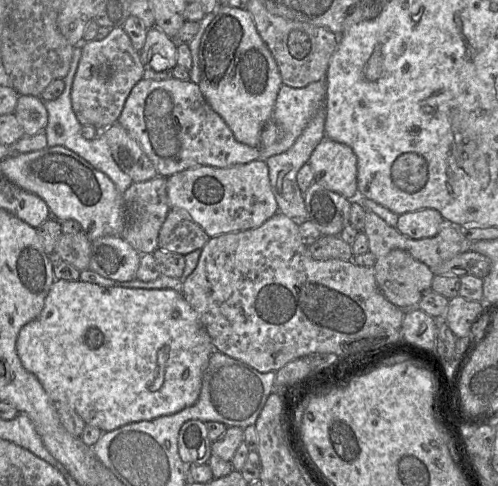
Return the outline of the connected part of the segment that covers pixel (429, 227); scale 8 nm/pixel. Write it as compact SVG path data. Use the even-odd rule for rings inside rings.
M426 208L400 214L395 227L406 236L421 239L435 236L445 223L437 210Z

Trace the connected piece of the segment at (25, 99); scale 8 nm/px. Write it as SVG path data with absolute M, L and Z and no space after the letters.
M19 95L14 115L25 135L33 136L45 132L48 113L41 98Z

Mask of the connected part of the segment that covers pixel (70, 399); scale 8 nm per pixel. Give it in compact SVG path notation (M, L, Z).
M55 280L40 315L21 328L16 351L23 367L37 377L53 403L68 405L86 424L109 432L195 404L203 372L215 350L196 312L173 289L102 287L80 280Z

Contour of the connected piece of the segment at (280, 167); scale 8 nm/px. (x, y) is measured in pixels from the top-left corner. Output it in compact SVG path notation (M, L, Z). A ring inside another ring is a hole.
M323 106L309 120L300 136L288 150L273 155L265 161L268 165L270 184L277 201L278 212L288 216L298 224L308 219L308 212L305 206L304 193L297 183L297 173L309 161L312 152L325 137L325 121L326 109Z

